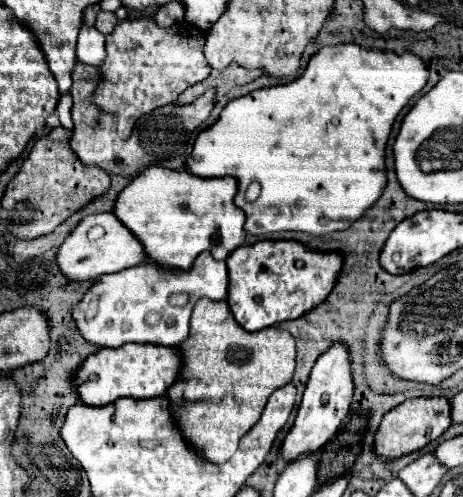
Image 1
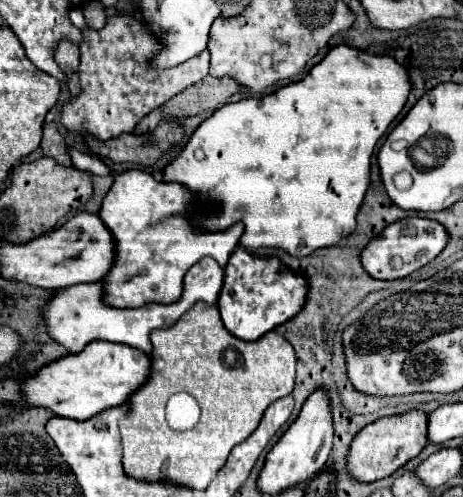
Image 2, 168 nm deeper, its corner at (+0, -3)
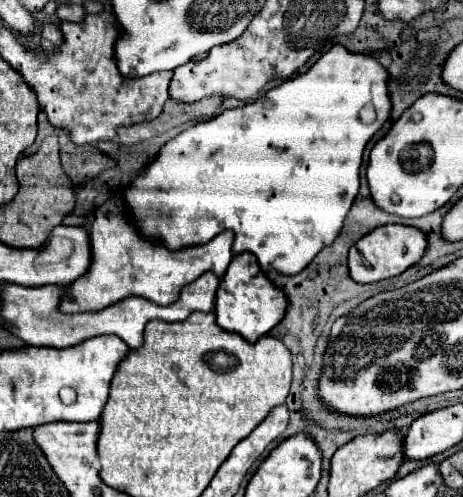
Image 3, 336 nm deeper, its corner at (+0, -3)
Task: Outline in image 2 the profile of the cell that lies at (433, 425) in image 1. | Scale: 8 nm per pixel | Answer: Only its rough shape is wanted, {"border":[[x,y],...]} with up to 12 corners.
{"border":[[423,411],[381,417],[357,433],[349,473],[393,475],[427,445]]}

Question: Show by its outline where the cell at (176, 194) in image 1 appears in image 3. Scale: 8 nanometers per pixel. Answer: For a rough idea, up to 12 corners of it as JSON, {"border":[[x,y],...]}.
{"border":[[107,199],[89,229],[91,265],[59,311],[101,311],[139,295],[157,305],[211,271],[233,231],[169,251]]}

